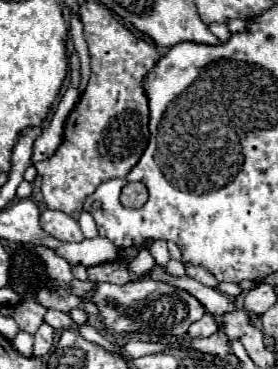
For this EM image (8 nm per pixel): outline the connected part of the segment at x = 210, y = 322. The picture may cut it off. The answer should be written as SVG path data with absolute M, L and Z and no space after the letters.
M205 314L201 320L197 320L197 322L193 322L193 324L189 326L187 336L191 336L191 338L207 338L207 336L211 336L213 332L217 332L215 320L213 320L211 314Z

